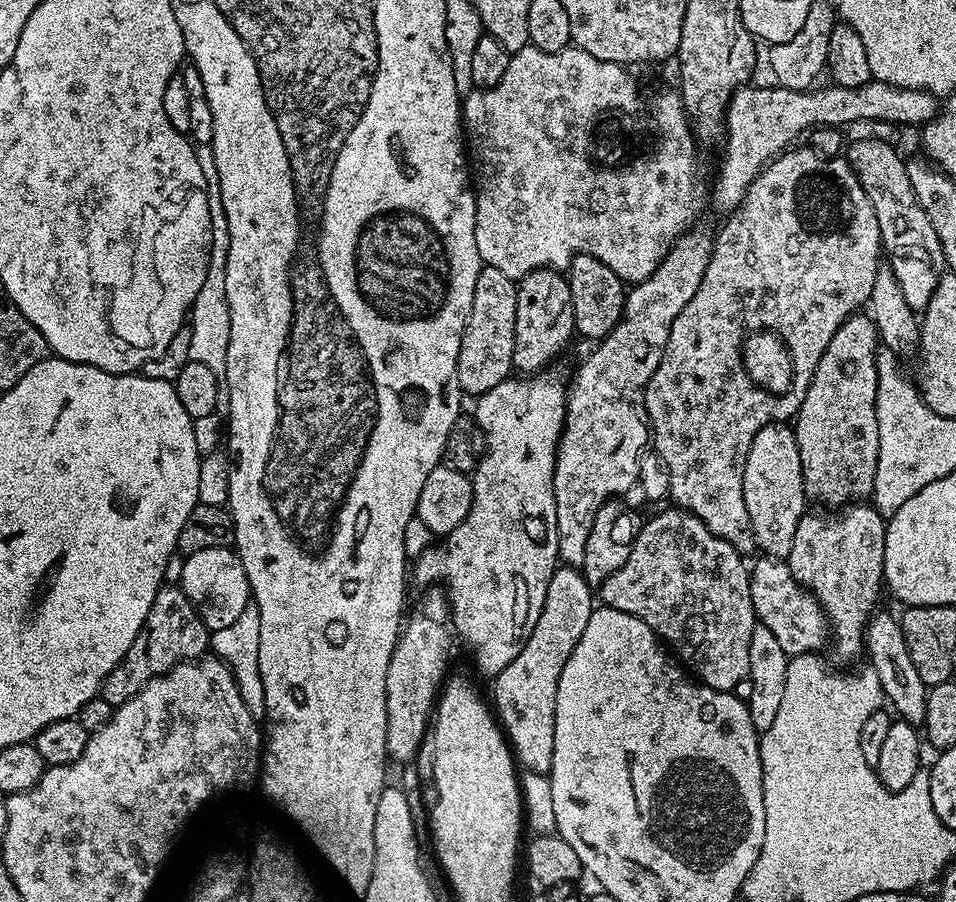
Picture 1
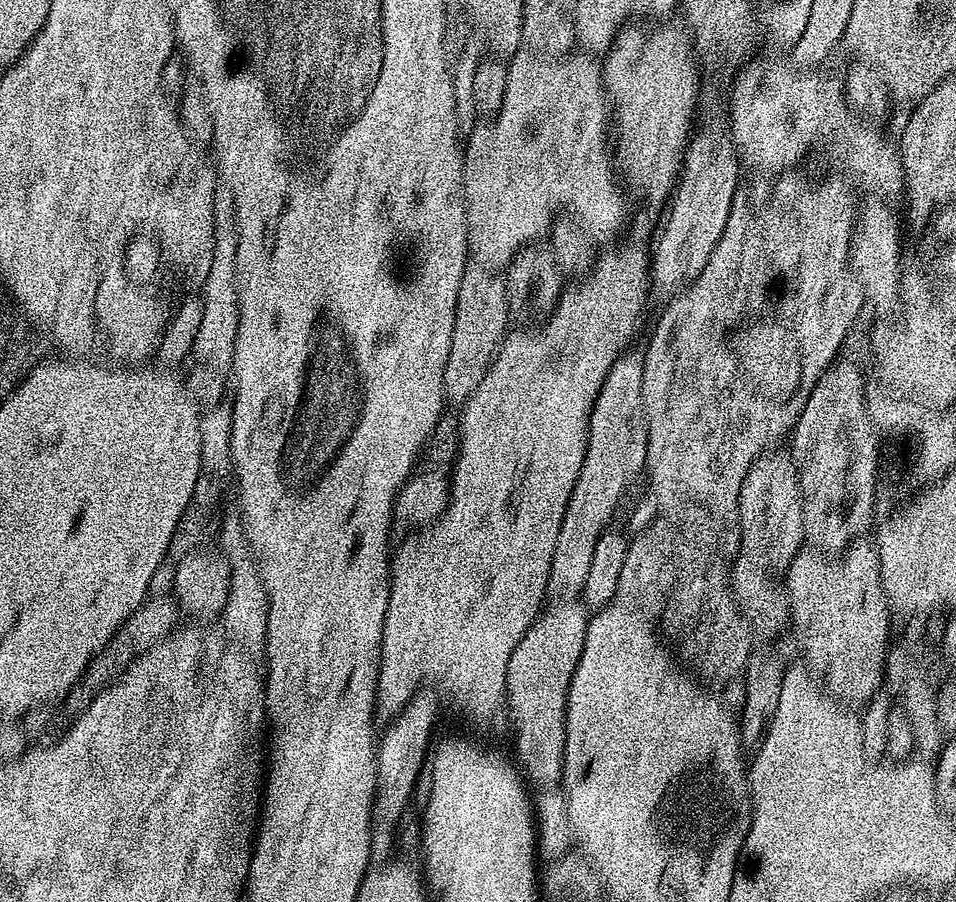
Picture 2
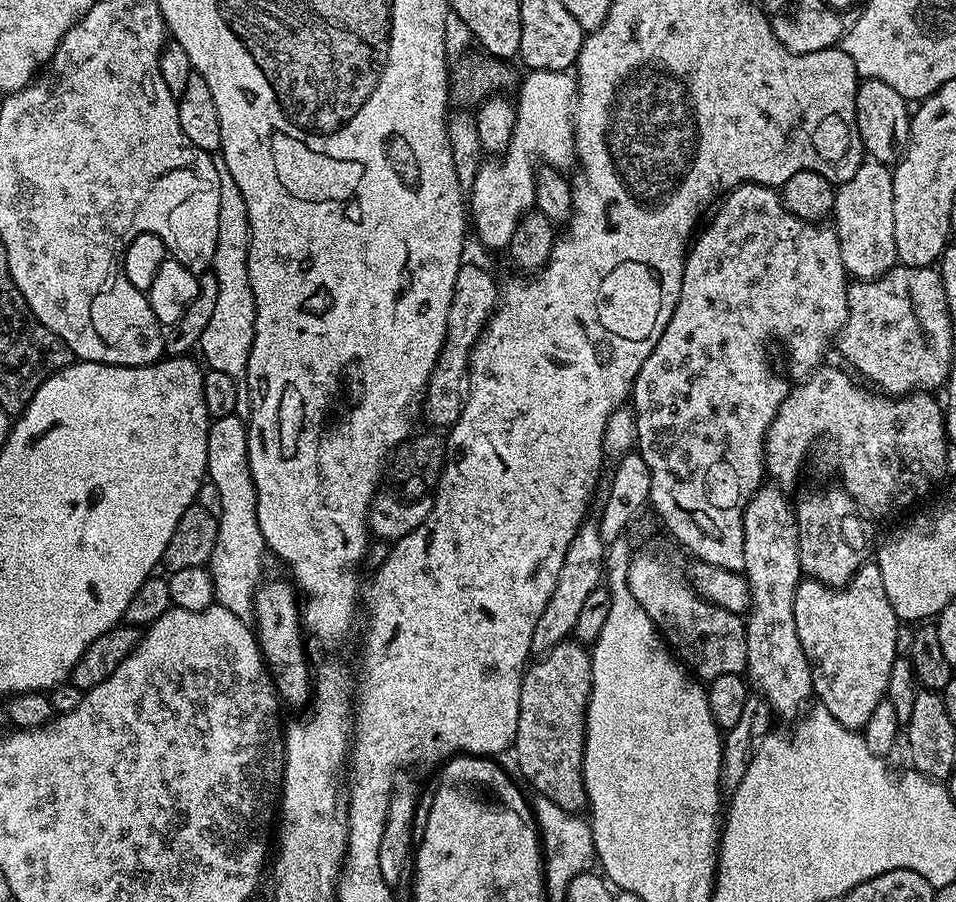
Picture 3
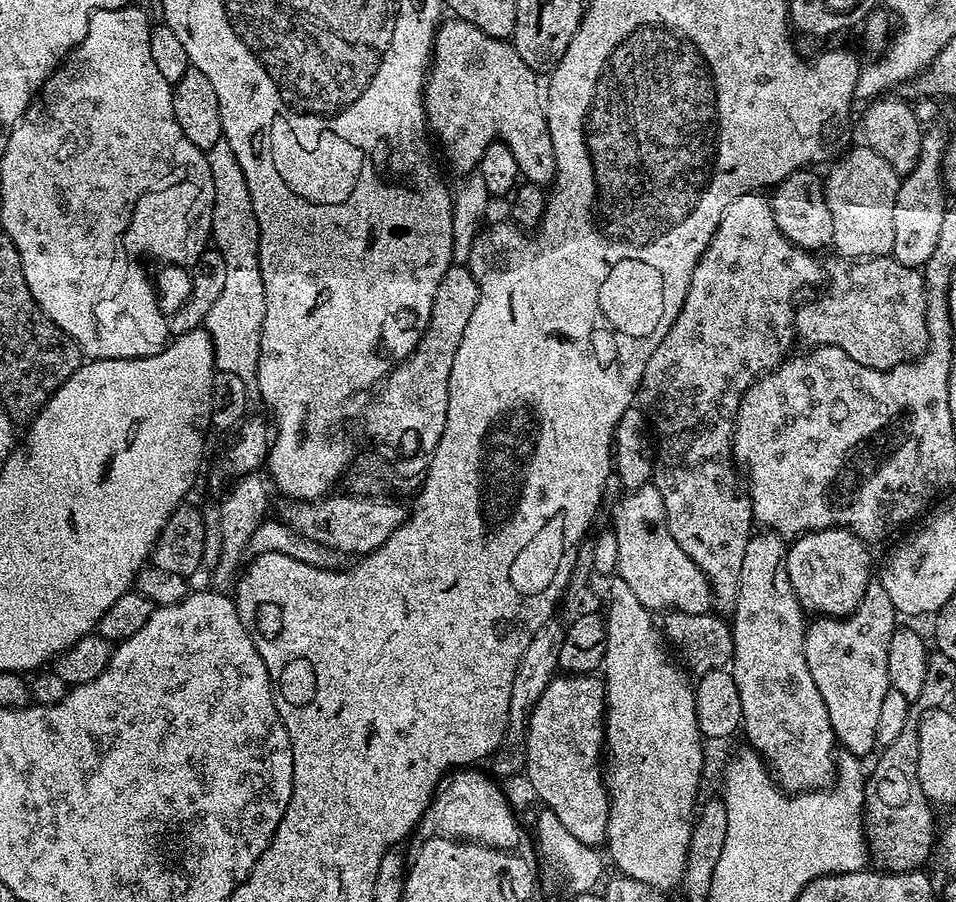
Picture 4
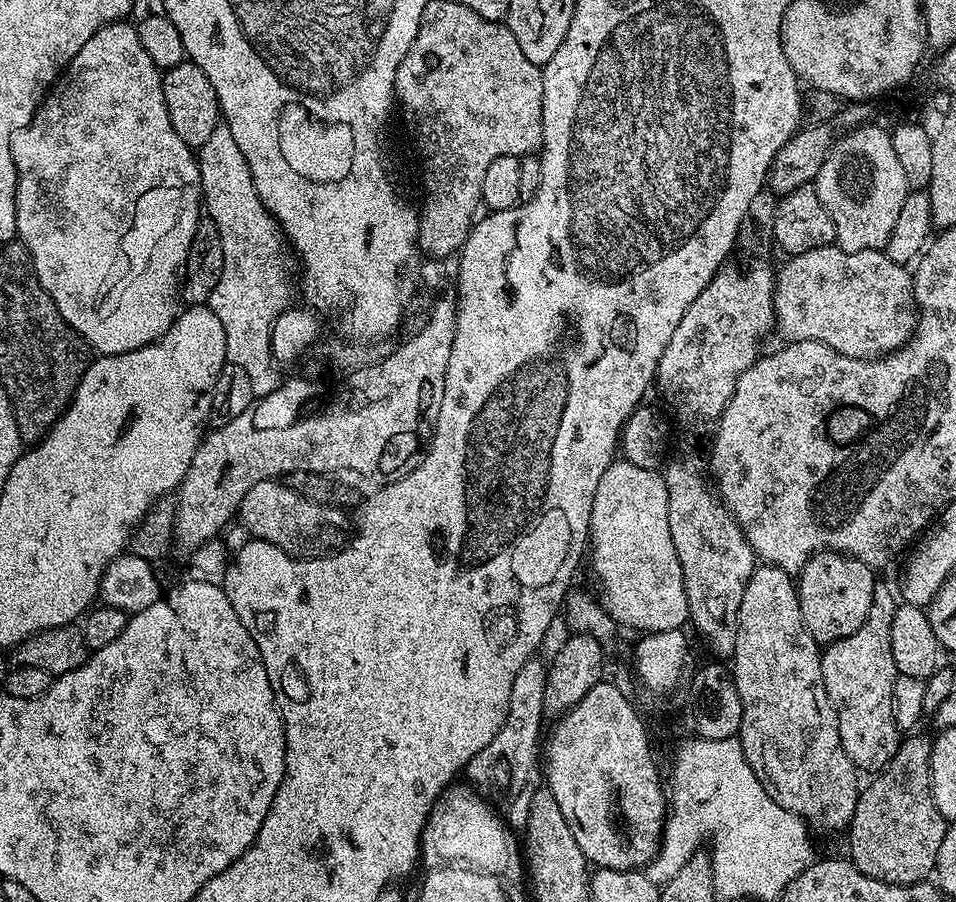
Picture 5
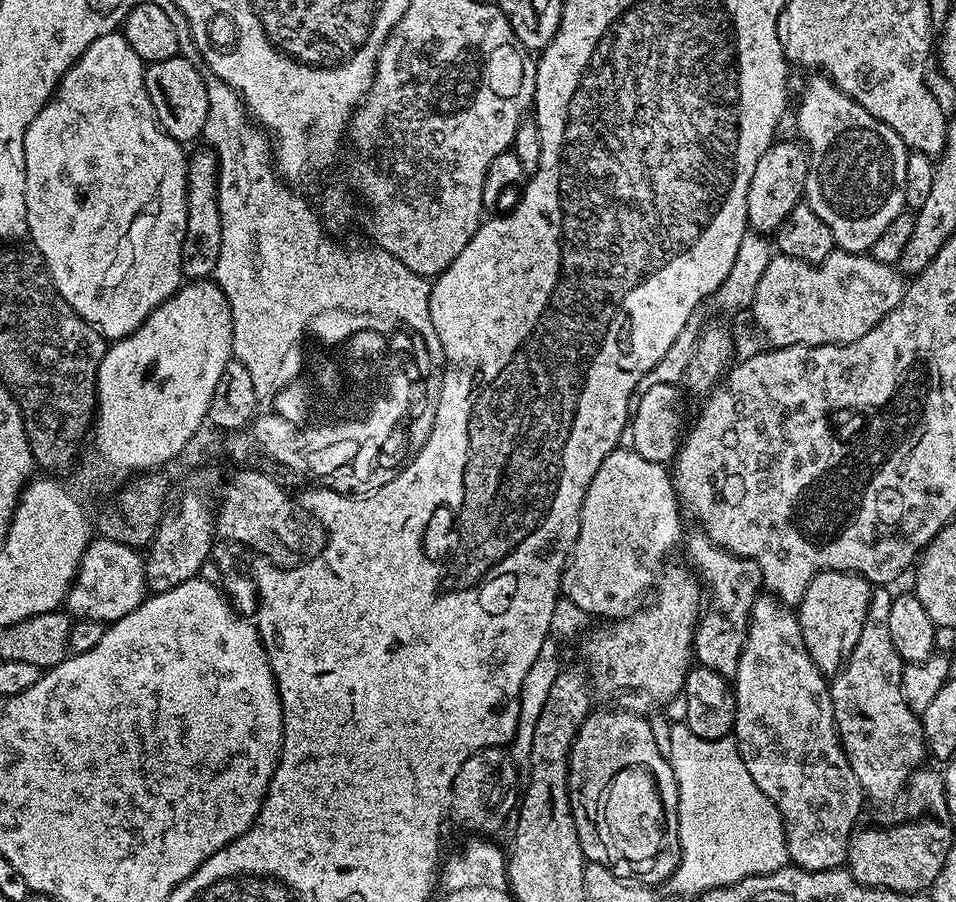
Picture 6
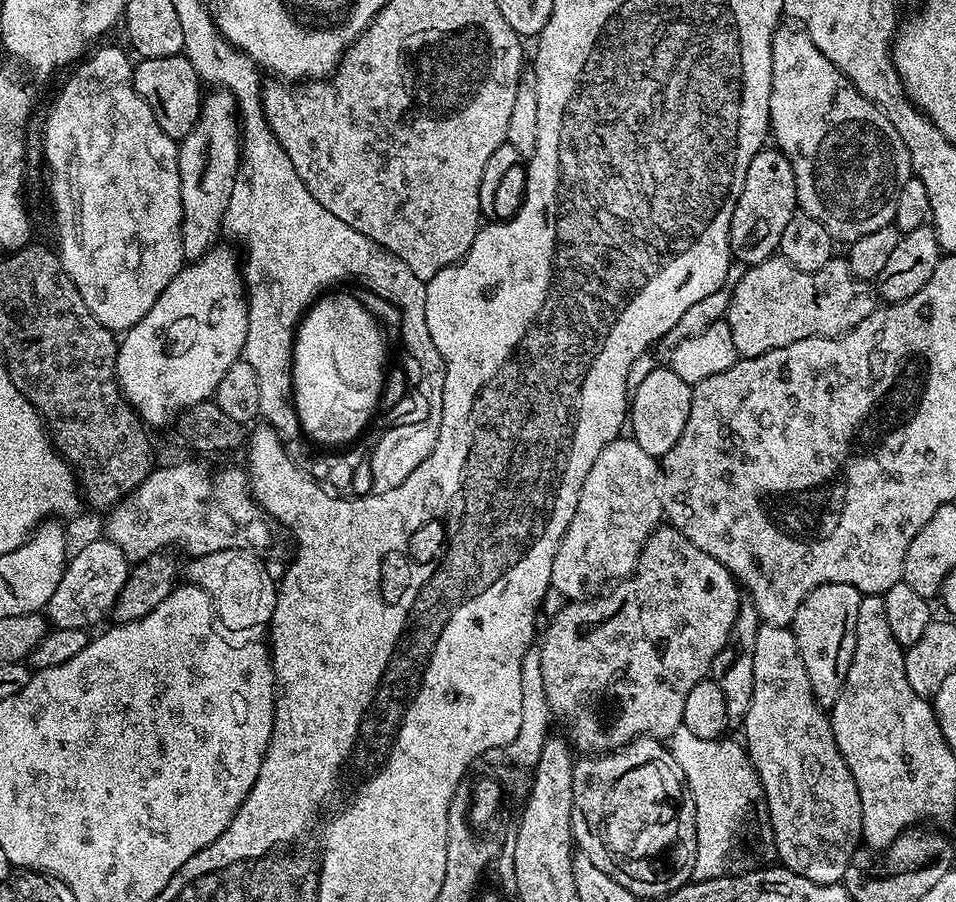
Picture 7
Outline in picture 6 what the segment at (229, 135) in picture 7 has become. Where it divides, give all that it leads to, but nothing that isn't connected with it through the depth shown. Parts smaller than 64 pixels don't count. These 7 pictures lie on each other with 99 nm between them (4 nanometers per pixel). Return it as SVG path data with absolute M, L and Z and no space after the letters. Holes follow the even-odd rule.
M203 151L191 153L188 156L188 229L182 246L182 274L184 275L184 280L188 282L209 279L216 271L218 254L222 250L222 226L220 225L220 215L218 214L218 174L220 173L220 164L212 151Z

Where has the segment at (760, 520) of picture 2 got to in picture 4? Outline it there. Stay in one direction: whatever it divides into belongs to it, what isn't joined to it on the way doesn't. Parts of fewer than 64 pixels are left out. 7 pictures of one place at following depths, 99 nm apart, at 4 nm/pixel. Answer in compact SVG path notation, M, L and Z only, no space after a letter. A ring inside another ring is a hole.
M760 530L748 539L746 555L742 557L736 607L730 612L734 638L730 671L734 686L738 686L738 698L742 698L742 736L748 739L747 747L758 753L783 791L789 794L819 792L831 788L836 779L838 741L830 726L826 702L822 694L818 694L814 678L810 678L810 666L806 666L806 613L794 594L794 586L790 586L790 574L786 574L787 557L785 537L777 536L775 532Z

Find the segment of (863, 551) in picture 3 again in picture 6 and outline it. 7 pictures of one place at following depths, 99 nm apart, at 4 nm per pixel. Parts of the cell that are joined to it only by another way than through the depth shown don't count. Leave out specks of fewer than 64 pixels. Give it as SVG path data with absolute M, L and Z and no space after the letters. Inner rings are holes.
M819 572L806 586L806 594L798 605L800 629L814 666L831 678L844 667L858 634L862 634L864 616L872 601L874 588L863 576L854 572Z

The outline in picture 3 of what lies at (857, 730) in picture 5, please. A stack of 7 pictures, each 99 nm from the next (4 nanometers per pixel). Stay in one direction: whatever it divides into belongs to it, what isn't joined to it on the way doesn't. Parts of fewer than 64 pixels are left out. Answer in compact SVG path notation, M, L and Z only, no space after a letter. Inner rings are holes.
M874 562L863 564L851 582L842 588L831 588L817 580L801 579L794 594L794 626L798 626L798 642L802 642L802 650L812 668L815 699L830 710L842 726L853 730L864 729L866 722L870 722L870 714L874 714L874 706L885 699L890 666L894 666L898 658L896 643L900 640L902 628L901 621L894 614L894 606L890 606L890 598L886 598L882 570L878 570Z

